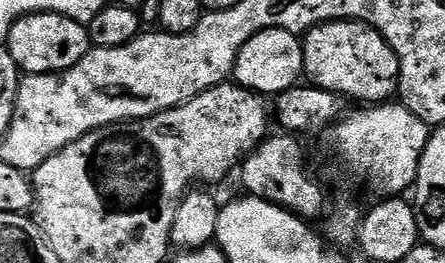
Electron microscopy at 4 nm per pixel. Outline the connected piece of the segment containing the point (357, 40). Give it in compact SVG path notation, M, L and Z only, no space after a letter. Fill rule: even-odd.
M336 19L333 23L320 23L307 32L302 39L304 45L304 75L315 86L333 91L345 100L361 99L364 105L380 105L400 90L400 62L390 45L368 23L351 19Z

